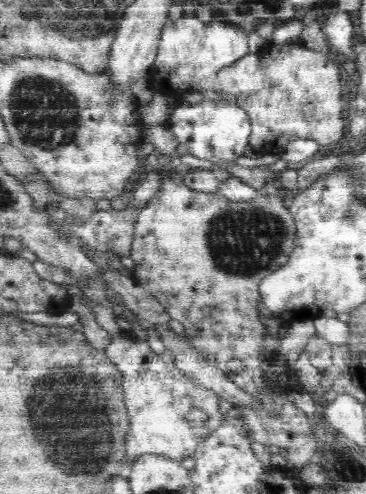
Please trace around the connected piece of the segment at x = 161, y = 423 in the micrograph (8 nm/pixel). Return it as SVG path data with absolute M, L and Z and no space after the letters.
M120 332L111 336L104 352L122 373L124 402L130 416L130 432L126 436L128 464L132 464L144 452L180 462L183 458L192 457L198 444L213 430L192 430L186 420L186 414L195 408L210 416L218 414L220 396L212 389L198 386L183 370L178 369L167 348L160 354L154 353L148 342L138 339L133 334Z

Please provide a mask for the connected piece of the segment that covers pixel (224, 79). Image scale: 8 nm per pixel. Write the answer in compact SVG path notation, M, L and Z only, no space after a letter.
M248 54L223 68L217 77L222 94L234 100L244 94L256 94L265 87L265 70L259 56L254 54Z

